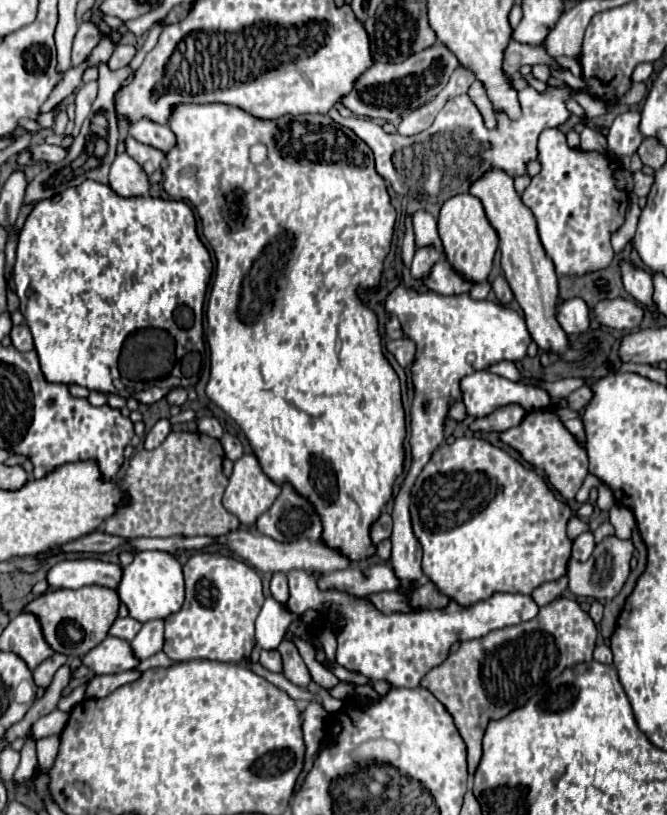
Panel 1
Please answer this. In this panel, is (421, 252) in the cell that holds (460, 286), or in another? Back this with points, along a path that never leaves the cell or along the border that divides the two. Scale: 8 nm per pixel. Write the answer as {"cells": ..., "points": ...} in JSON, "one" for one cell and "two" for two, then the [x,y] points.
{"cells":"two","points":[[420,283],[421,280],[428,274],[428,271],[430,271],[430,269],[434,266],[434,263],[443,258]]}

